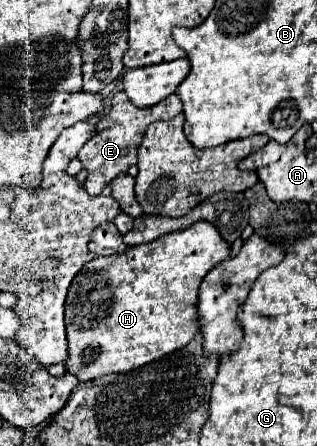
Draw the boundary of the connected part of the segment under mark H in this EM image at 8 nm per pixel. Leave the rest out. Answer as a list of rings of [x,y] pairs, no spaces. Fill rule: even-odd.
[[[197,221],[187,229],[167,233],[151,243],[129,247],[123,255],[95,257],[85,263],[69,291],[65,305],[69,341],[69,359],[65,363],[67,371],[79,381],[91,381],[103,375],[139,369],[185,347],[199,329],[199,325],[195,325],[195,301],[199,283],[215,267],[215,263],[225,259],[229,259],[227,241],[211,223]]]

